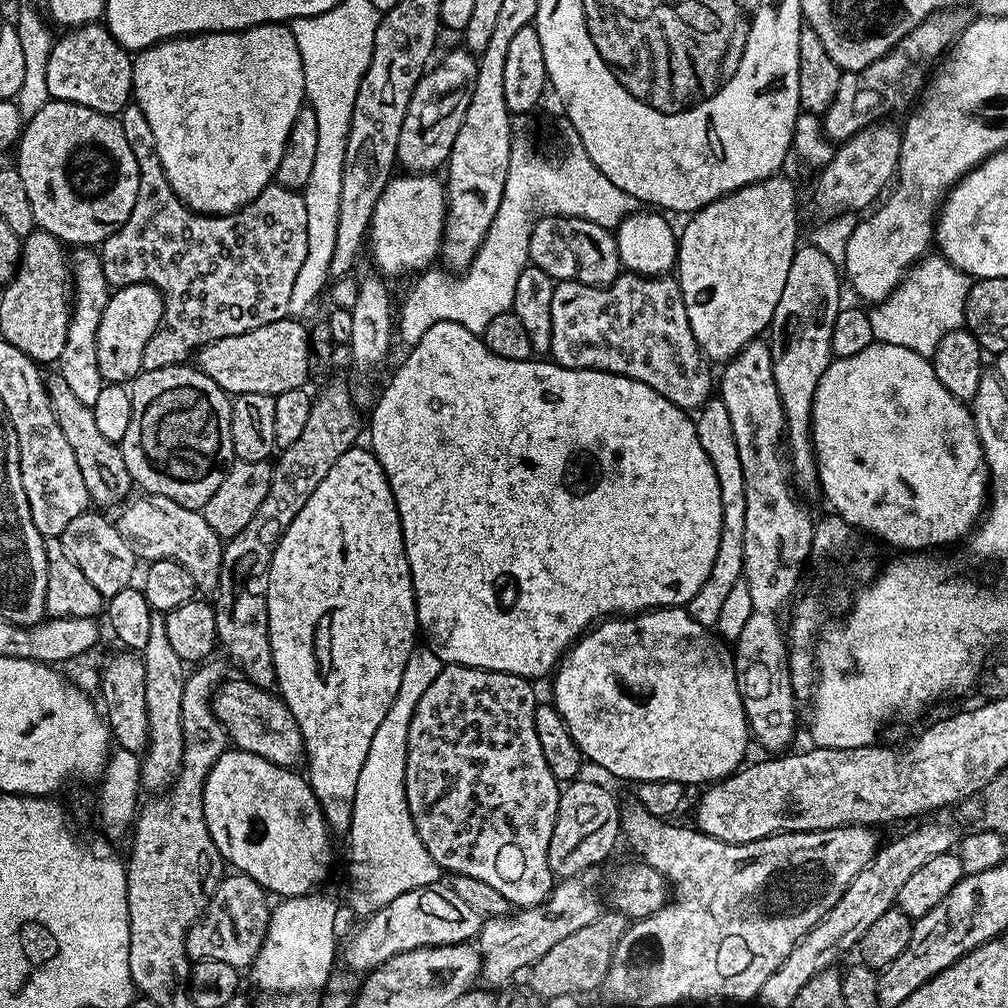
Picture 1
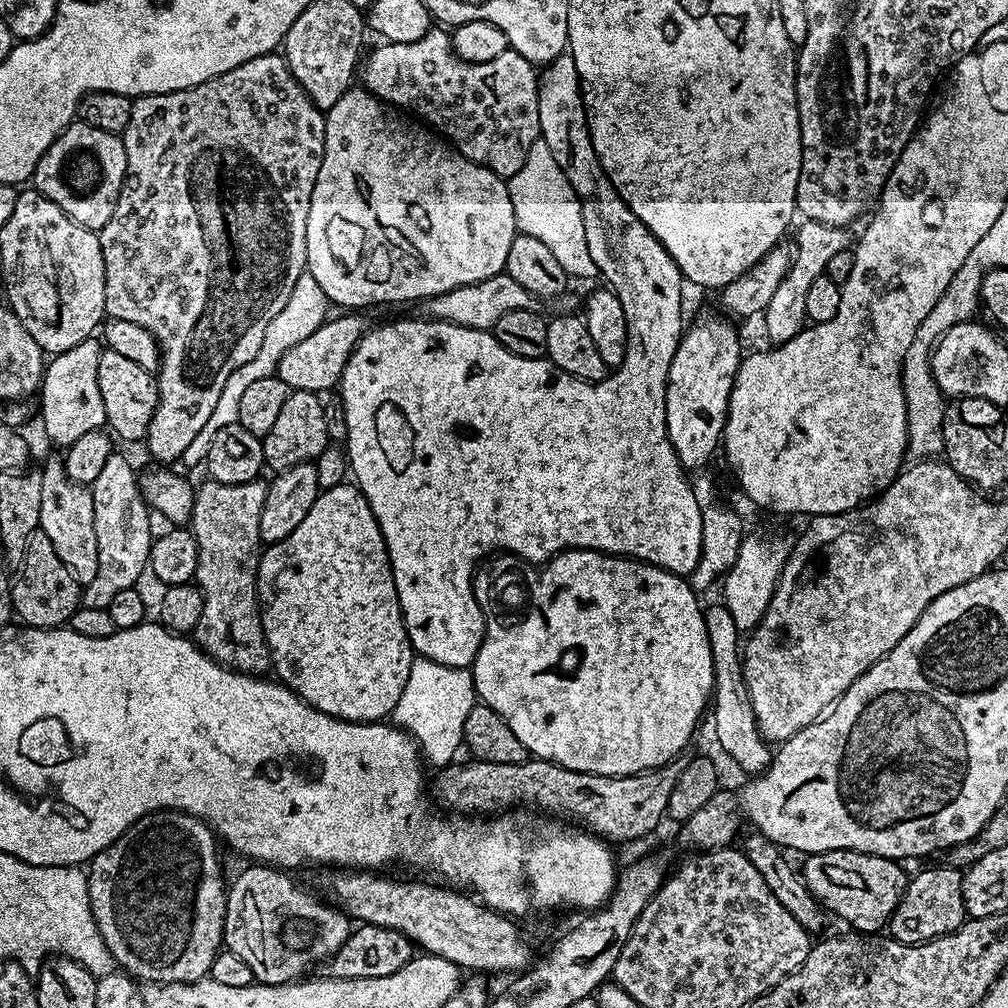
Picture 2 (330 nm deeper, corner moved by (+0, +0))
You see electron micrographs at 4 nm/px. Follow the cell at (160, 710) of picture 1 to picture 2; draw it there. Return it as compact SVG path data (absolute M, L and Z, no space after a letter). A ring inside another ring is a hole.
M165 810L151 812L138 818L138 822L131 824L113 844L106 846L106 850L102 850L91 860L90 867L87 869L88 893L90 894L88 904L92 907L94 922L110 950L113 961L127 975L137 981L150 984L193 984L196 980L205 979L211 973L214 958L222 951L224 943L224 919L226 918L226 902L228 901L226 880L224 884L223 878L220 877L220 860L216 857L216 844L218 845L217 837L203 820L191 816L188 812Z

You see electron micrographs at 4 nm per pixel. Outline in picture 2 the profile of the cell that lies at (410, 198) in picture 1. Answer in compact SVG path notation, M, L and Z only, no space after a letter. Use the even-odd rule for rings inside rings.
M363 86L348 88L346 94L342 94L342 98L334 102L334 106L330 106L324 121L326 142L322 170L318 170L318 182L314 182L314 194L310 198L310 214L306 218L306 254L308 255L306 271L318 281L318 286L322 286L329 302L333 305L341 304L344 307L341 309L344 310L364 310L360 308L370 307L372 300L377 300L380 304L396 304L399 300L423 302L429 296L449 292L458 286L482 282L482 278L490 278L504 271L506 254L510 254L510 246L518 235L514 206L510 202L510 190L505 177L466 158L462 153L457 152L449 141L437 135L431 127L393 110Z

